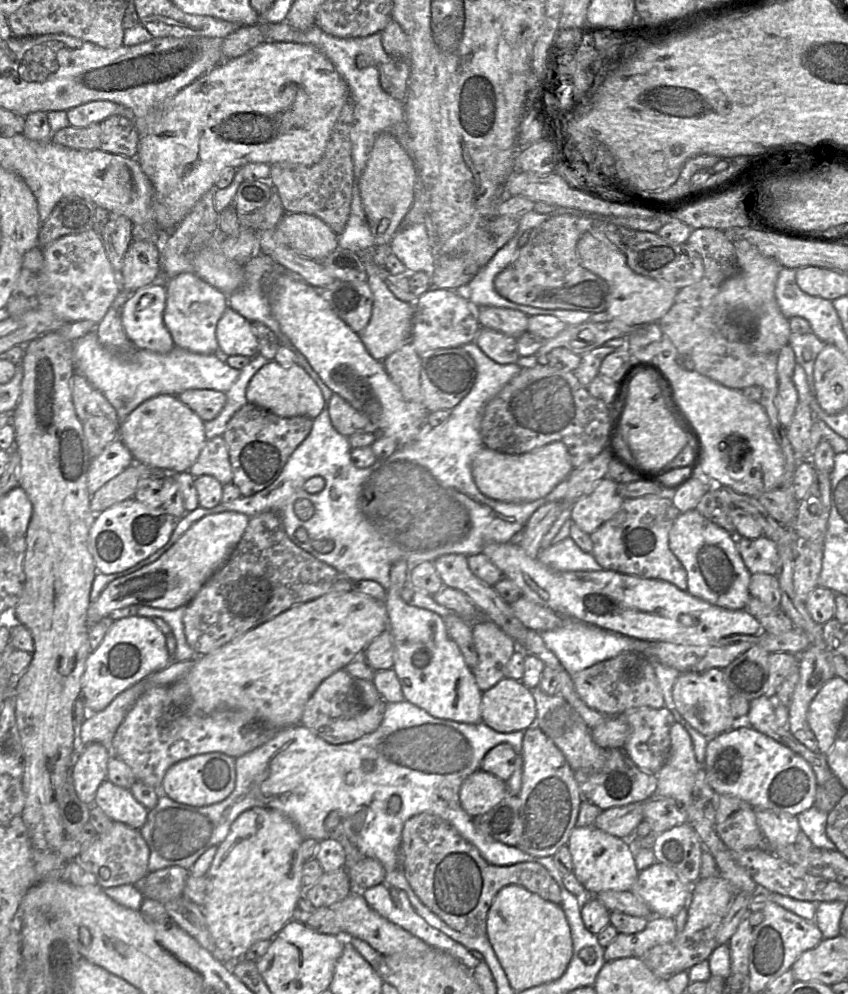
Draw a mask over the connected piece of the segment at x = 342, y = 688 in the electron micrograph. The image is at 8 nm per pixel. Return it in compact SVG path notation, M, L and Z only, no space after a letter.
M345 670L326 678L308 700L301 719L305 726L329 744L341 745L374 732L382 723L387 702L382 698L372 707L363 704L355 683Z

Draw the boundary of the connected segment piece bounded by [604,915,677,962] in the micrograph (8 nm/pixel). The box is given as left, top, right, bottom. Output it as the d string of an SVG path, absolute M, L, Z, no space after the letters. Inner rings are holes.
M653 915L642 931L634 934L619 933L605 948L605 962L627 957L641 959L651 948L671 942L676 935L674 918Z

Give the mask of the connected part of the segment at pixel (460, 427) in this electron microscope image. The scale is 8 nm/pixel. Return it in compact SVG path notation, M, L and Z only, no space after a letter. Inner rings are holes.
M260 252L257 256L253 257L247 264L244 266L244 274L243 274L243 283L241 287L230 294L228 296L228 306L234 309L236 312L241 314L244 318L246 318L250 322L260 322L263 325L266 325L268 328L270 328L274 334L277 336L280 344L282 346L286 346L289 349L291 349L297 356L297 364L301 366L305 372L313 379L313 381L318 385L320 388L323 398L324 398L324 406L323 410L321 413L313 419L313 424L312 424L312 429L308 436L305 438L305 440L297 446L297 448L294 450L294 452L290 455L289 459L287 460L285 466L283 467L280 475L264 490L249 496L249 497L243 497L241 496L240 498L234 500L233 502L230 503L220 503L214 508L203 508L203 507L198 507L192 512L186 512L186 514L181 517L175 526L175 529L169 539L169 541L164 545L162 548L151 554L149 557L145 558L144 560L140 561L139 563L135 564L134 566L127 568L121 572L117 572L114 574L103 574L100 572L97 572L91 592L90 592L90 602L94 602L97 600L97 598L100 596L104 588L110 584L112 581L114 581L116 578L121 577L122 575L127 575L130 574L148 564L151 564L154 562L156 559L158 559L161 555L163 555L167 550L169 550L182 536L183 534L198 520L201 518L211 515L211 514L218 514L218 513L224 513L224 512L239 512L243 513L250 518L253 516L263 513L263 512L273 512L277 514L284 526L284 529L290 538L290 540L295 543L298 547L303 549L304 551L308 552L312 556L314 556L316 559L320 560L321 562L324 562L328 564L329 566L335 568L337 571L345 574L348 578L350 578L353 581L358 581L358 580L373 580L377 583L379 583L385 590L388 590L390 587L390 569L394 563L400 560L404 560L407 563L407 567L409 569L409 579L410 579L410 573L411 571L420 563L429 561L429 562L434 562L437 558L448 555L448 554L461 554L465 556L470 556L470 555L476 555L476 554L481 554L484 547L488 544L492 543L498 543L498 544L503 544L503 543L508 543L510 542L511 537L516 534L518 531L522 530L530 517L533 515L533 513L542 505L552 502L552 501L558 501L561 500L566 492L567 492L567 481L566 479L562 481L560 484L558 484L546 497L532 501L532 502L524 502L524 503L512 503L512 502L502 502L502 501L497 501L491 498L486 497L483 495L477 488L473 475L472 475L472 462L476 454L483 448L483 442L480 434L480 424L481 420L483 417L483 412L485 409L485 406L488 404L488 402L493 399L502 389L503 387L510 382L516 375L520 373L522 370L521 367L519 367L517 364L498 364L494 362L492 359L490 359L480 348L475 342L471 342L468 344L465 344L462 346L463 350L466 351L471 358L474 360L475 365L476 365L476 378L474 385L470 392L460 401L458 405L456 405L450 412L450 415L448 419L441 425L432 428L428 427L425 429L422 434L415 439L414 441L405 444L405 445L400 445L398 449L396 449L389 457L384 458L384 459L376 459L375 463L369 466L368 468L356 468L353 466L351 463L351 457L350 457L350 452L352 450L351 446L349 445L349 439L340 433L338 433L334 427L331 424L331 420L329 417L329 402L332 397L333 392L324 384L324 382L321 380L319 375L314 371L314 369L311 367L307 359L303 356L303 354L298 351L293 344L290 342L290 340L283 334L283 332L280 329L279 323L277 320L274 318L271 310L271 299L269 296L269 289L271 285L273 284L273 281L275 277L283 271L281 267L268 255ZM313 477L321 477L325 481L324 488L315 494L310 494L304 490L304 485L307 480ZM298 499L306 499L309 500L313 507L314 507L314 513L311 518L307 520L302 520L300 519L294 512L294 504L296 500Z

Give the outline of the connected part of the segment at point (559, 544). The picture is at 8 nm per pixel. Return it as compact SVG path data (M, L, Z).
M571 508L564 510L556 521L562 527L553 538L551 546L541 549L538 559L558 572L603 570L592 553L583 552L571 539Z

